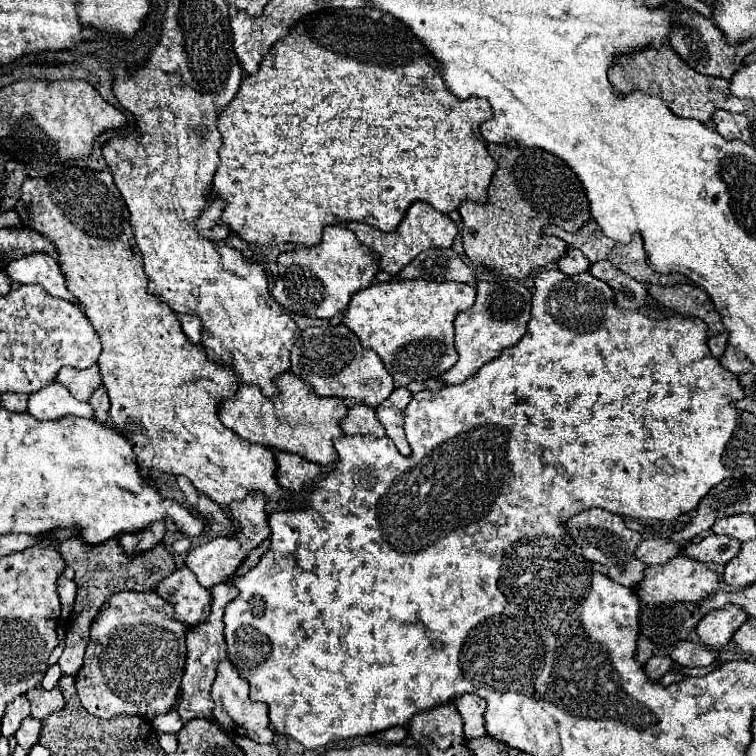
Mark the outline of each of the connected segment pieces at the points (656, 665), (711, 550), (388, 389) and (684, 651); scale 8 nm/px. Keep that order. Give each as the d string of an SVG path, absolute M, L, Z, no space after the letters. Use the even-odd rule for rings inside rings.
M653 656L653 658L649 658L649 662L643 666L643 670L645 670L647 678L655 682L655 680L659 680L665 672L671 670L671 664L673 664L673 660L671 660L669 656Z
M709 534L697 544L691 542L687 546L681 546L681 556L703 564L727 564L731 558L735 558L739 546L741 546L739 540L733 540L729 536Z
M343 324L305 328L291 350L291 372L309 382L319 396L351 398L373 408L377 408L395 388L383 360L373 350L363 348L355 332Z
M681 640L681 642L675 644L675 648L671 652L671 658L675 662L679 662L681 666L693 668L693 666L711 666L717 654L719 654L717 650L709 650L703 644Z

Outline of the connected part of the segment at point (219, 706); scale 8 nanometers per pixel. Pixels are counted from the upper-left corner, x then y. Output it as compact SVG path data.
M229 660L219 662L217 666L217 678L211 688L211 698L215 702L213 716L215 720L227 730L227 732L237 732L237 730L247 730L249 738L259 742L259 744L269 744L273 742L273 732L269 730L269 718L267 718L267 706L263 702L251 702L249 700L249 684L237 674L233 664Z

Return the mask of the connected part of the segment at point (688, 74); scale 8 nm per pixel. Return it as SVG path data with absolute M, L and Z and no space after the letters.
M663 42L661 48L647 46L637 52L619 56L617 62L609 68L609 82L619 94L629 94L635 88L657 94L665 100L665 104L669 106L669 110L673 110L673 114L679 114L683 118L697 118L699 122L709 122L711 114L717 108L729 112L745 112L751 108L749 100L741 100L729 92L727 80L709 78L685 66L685 60L677 58L677 52L667 42Z

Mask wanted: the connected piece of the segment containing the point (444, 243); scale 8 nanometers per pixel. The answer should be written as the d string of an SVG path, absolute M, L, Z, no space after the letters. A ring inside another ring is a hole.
M415 202L415 204L411 204L409 210L407 210L407 214L405 214L405 218L401 220L401 224L393 232L381 232L381 230L373 228L369 224L363 224L363 222L349 222L347 226L357 234L357 238L365 246L369 246L371 250L375 250L379 254L379 266L381 266L381 270L385 270L385 272L389 272L393 276L403 266L407 266L419 252L423 252L427 248L451 248L453 238L459 232L457 224L447 214L437 212L427 202Z

